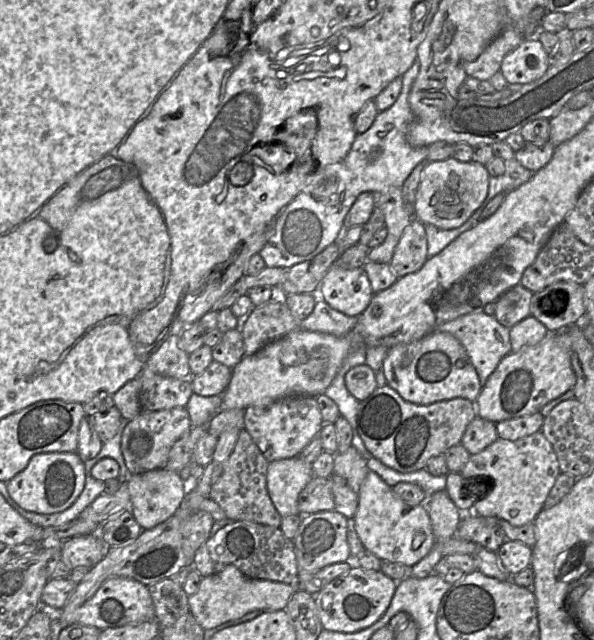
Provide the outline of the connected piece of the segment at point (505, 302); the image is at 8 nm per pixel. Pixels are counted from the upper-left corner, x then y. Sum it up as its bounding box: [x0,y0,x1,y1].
[494,284,533,328]

